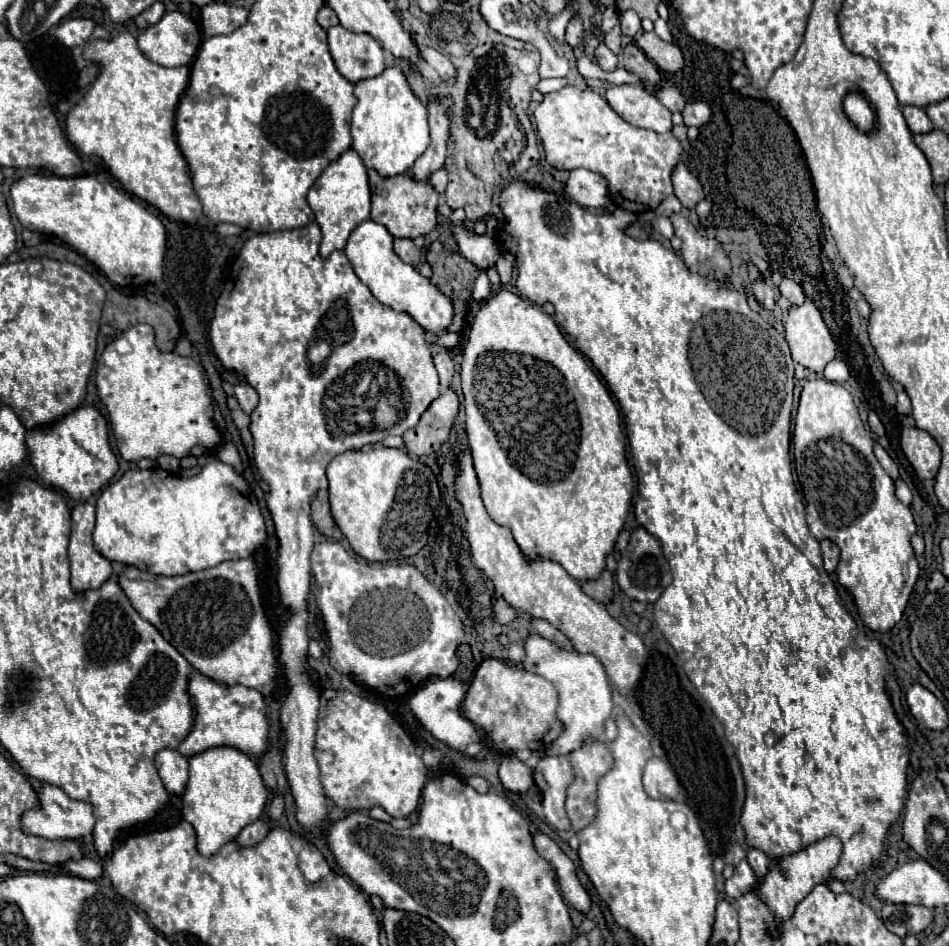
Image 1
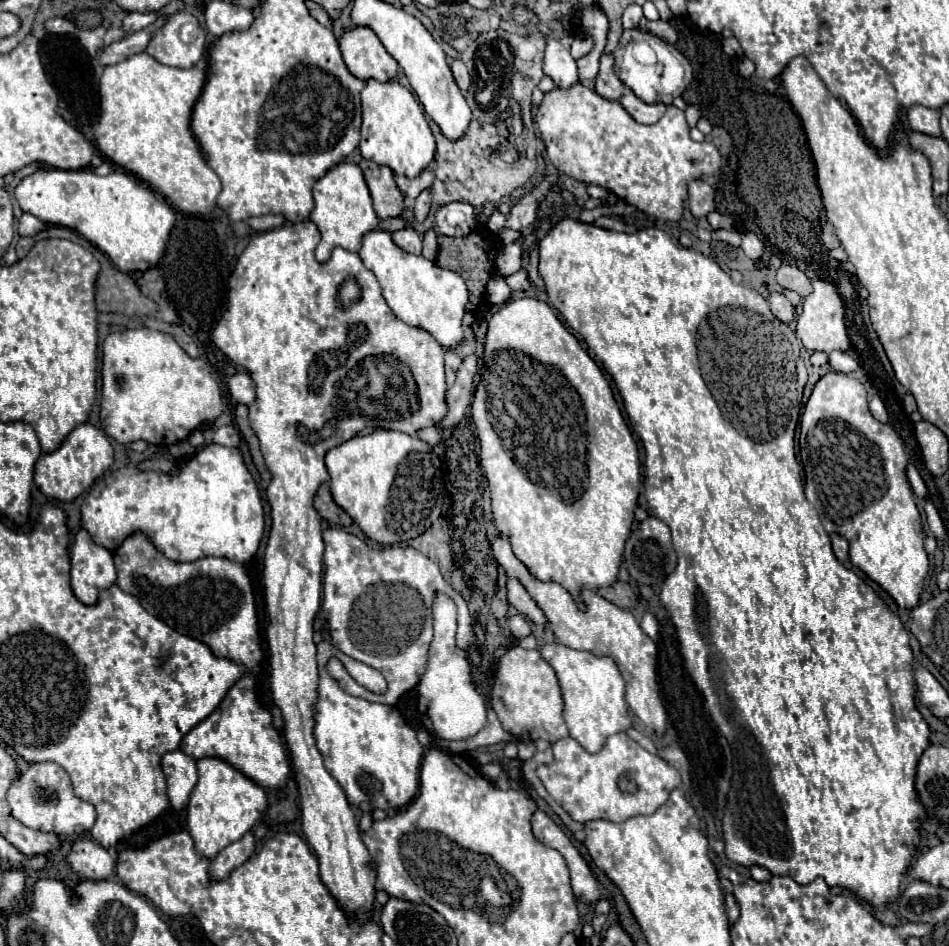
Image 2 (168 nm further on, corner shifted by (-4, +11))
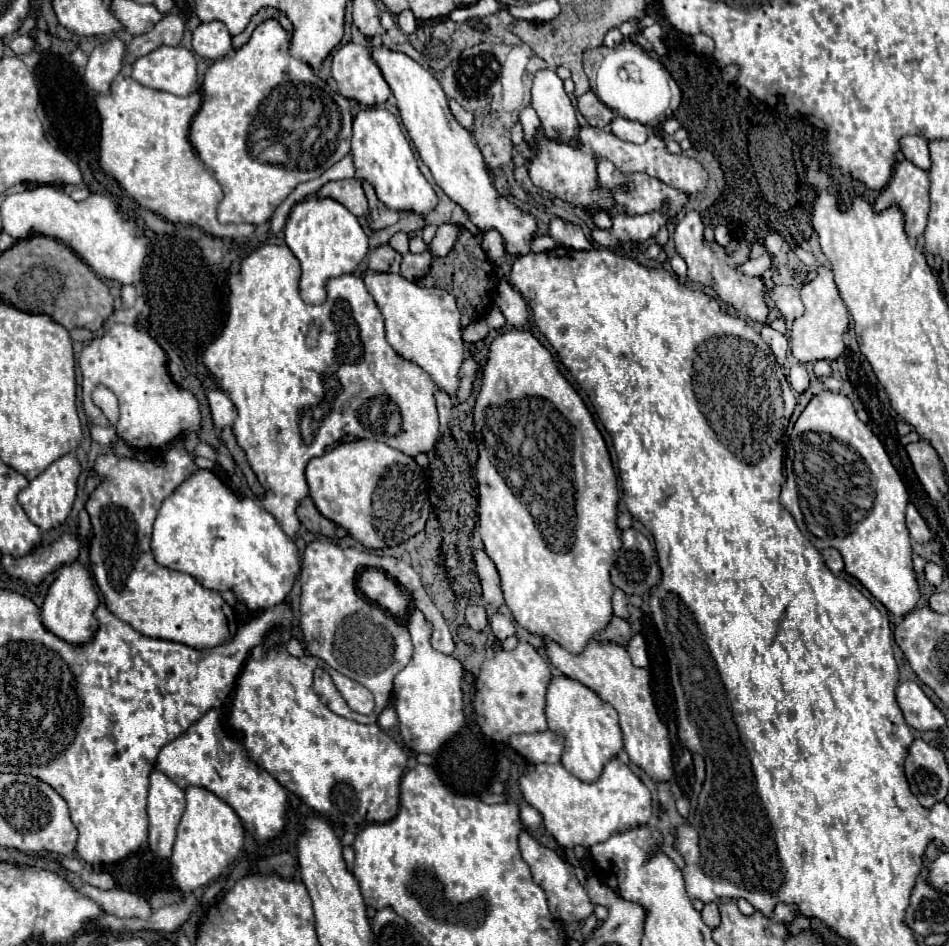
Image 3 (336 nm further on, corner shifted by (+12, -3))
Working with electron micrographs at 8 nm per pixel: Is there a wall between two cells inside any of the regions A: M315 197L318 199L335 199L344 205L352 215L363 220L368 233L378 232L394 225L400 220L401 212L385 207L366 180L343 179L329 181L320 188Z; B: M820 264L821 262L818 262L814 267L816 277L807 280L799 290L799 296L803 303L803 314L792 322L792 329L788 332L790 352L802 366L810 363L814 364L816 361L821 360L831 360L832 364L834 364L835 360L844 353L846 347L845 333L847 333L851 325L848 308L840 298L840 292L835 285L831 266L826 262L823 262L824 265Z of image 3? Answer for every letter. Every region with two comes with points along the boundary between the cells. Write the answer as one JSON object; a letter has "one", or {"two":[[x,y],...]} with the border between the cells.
{"A":{"two":[[361,180],[360,184],[368,206],[363,220]]},"B":"one"}

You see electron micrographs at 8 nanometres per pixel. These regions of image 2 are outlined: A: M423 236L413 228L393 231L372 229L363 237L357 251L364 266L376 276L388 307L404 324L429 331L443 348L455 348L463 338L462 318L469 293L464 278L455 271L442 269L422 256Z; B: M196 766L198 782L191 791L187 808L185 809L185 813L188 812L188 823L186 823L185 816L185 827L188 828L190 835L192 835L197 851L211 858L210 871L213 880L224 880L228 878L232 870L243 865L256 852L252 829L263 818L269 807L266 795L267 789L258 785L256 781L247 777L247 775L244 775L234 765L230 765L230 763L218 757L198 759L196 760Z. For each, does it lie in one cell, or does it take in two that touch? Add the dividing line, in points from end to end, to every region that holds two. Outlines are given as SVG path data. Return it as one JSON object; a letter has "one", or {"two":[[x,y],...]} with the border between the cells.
{"A":{"two":[[392,234],[391,238],[403,250],[413,254],[420,254]]},"B":{"two":[[251,830],[247,830],[239,838],[228,844],[212,860]]}}

